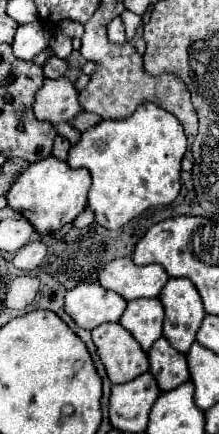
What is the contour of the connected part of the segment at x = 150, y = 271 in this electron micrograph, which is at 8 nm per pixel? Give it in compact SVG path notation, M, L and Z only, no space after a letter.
M116 258L100 270L98 280L104 288L118 292L126 300L136 300L158 296L168 282L168 274L158 264L138 266L132 258Z

